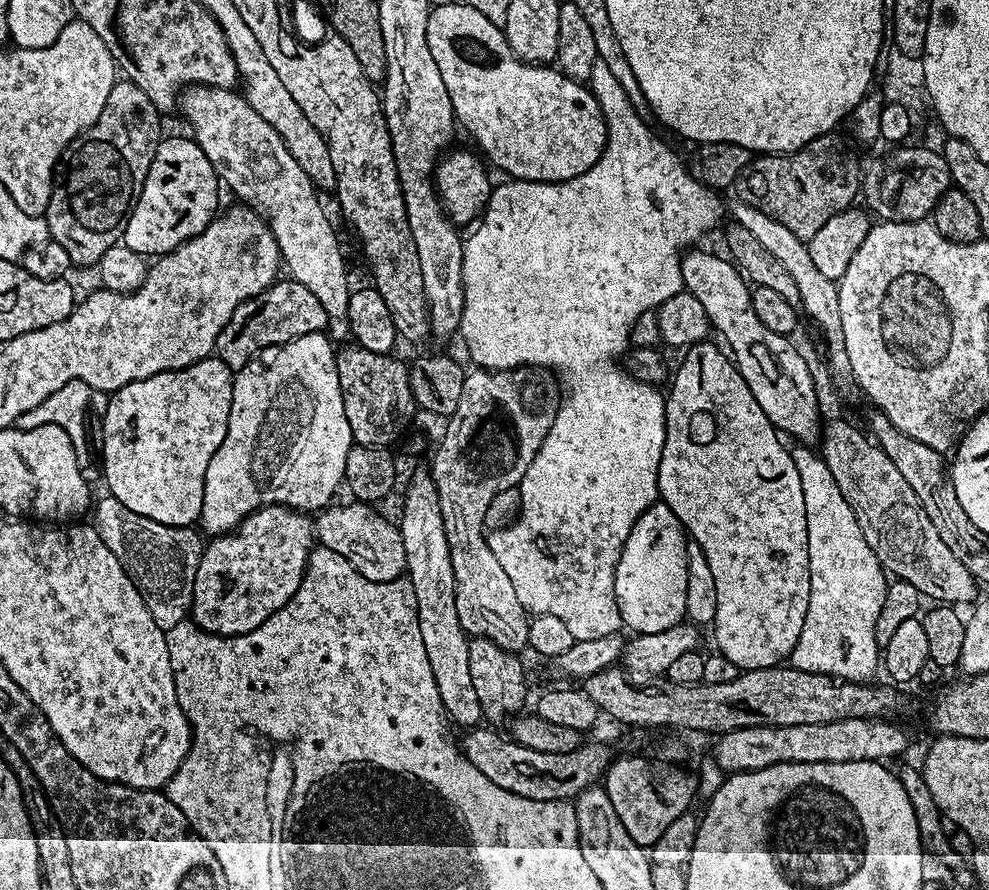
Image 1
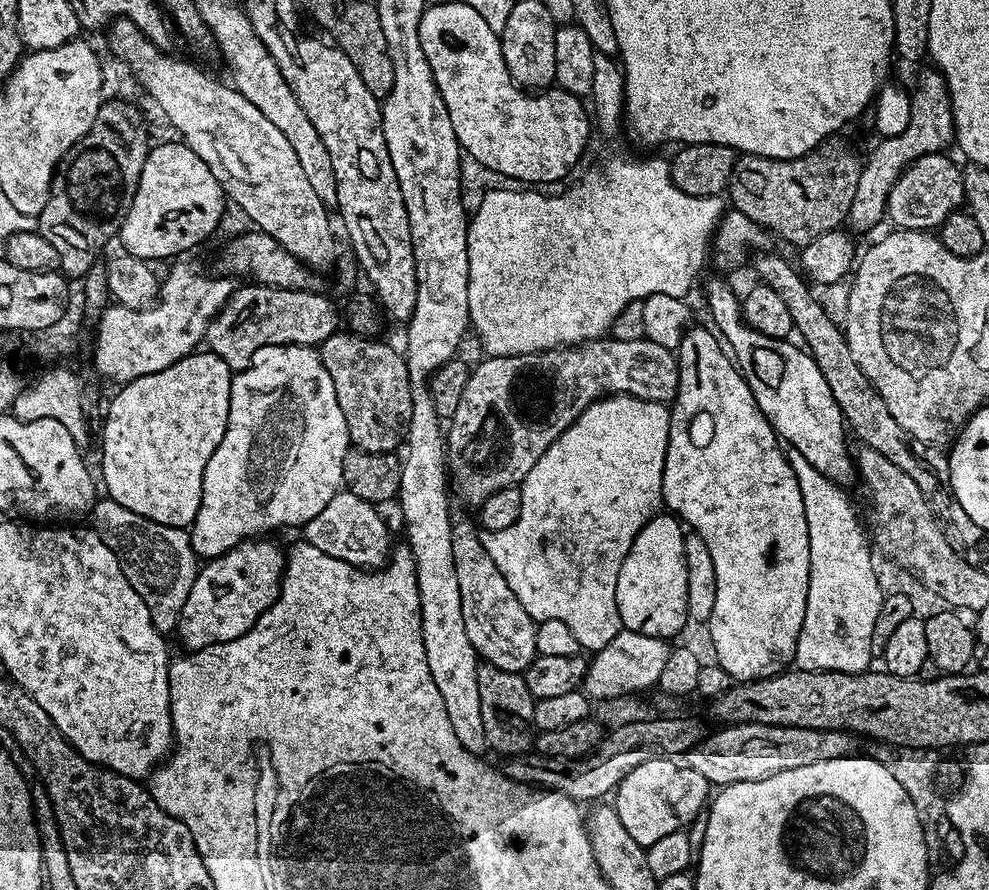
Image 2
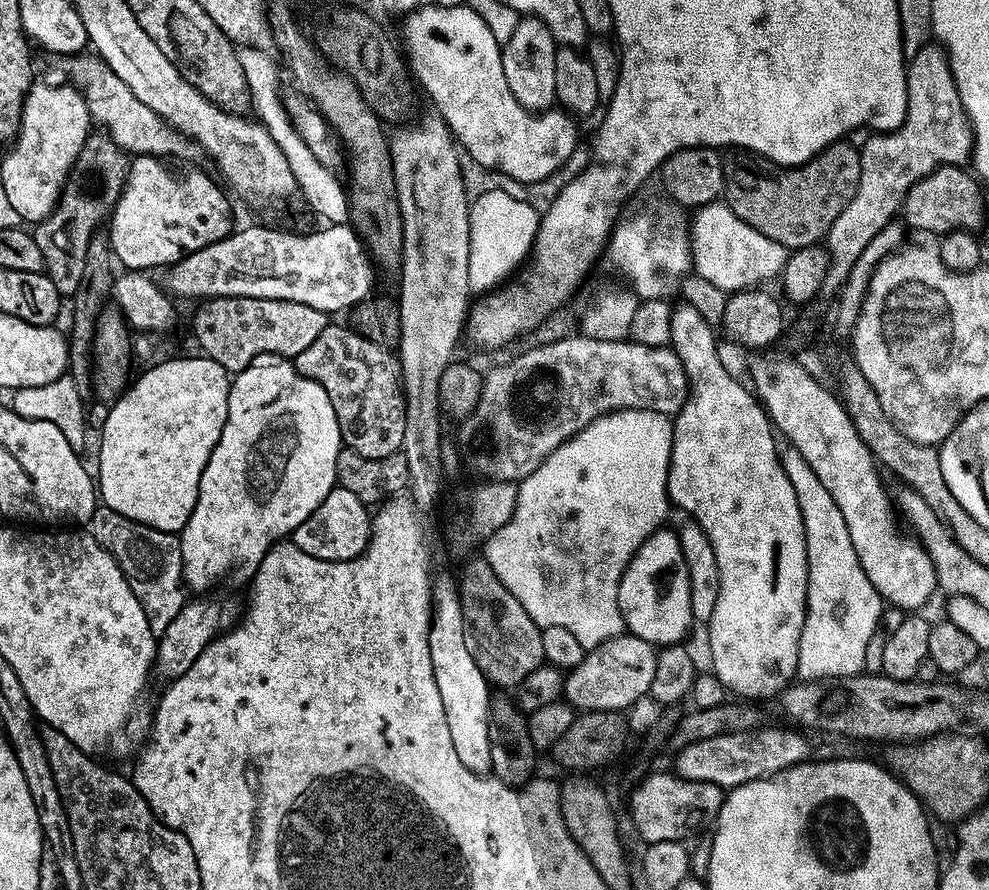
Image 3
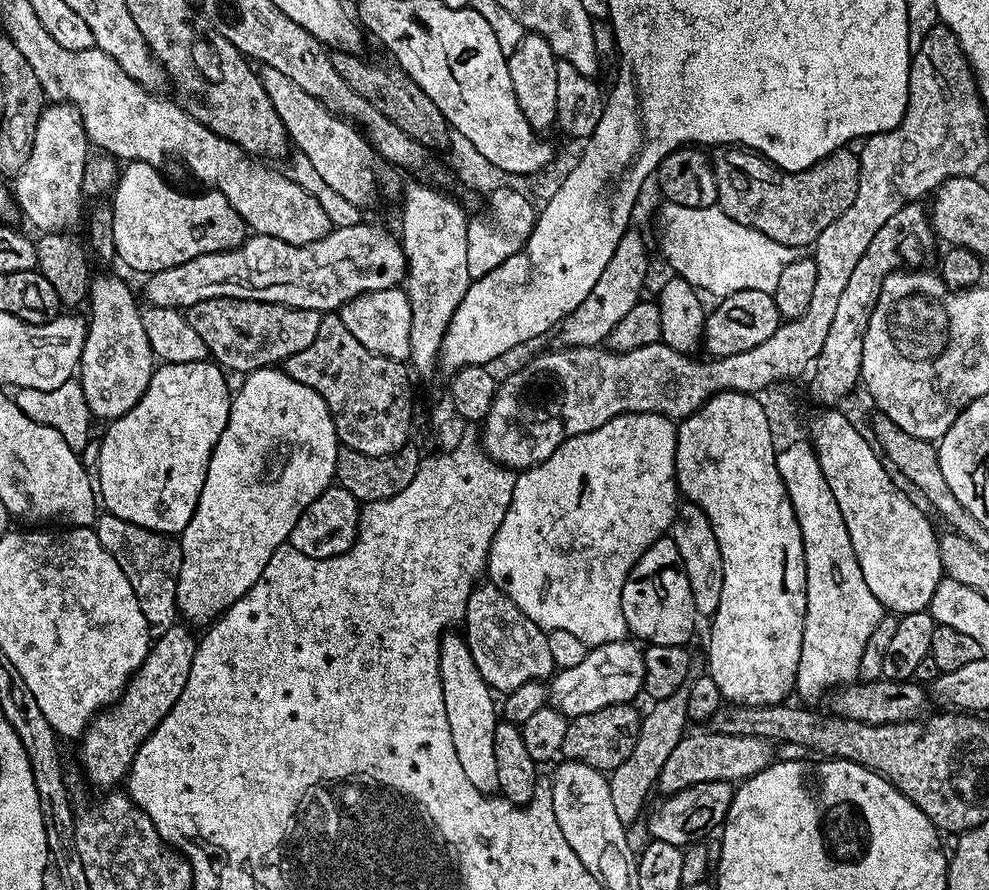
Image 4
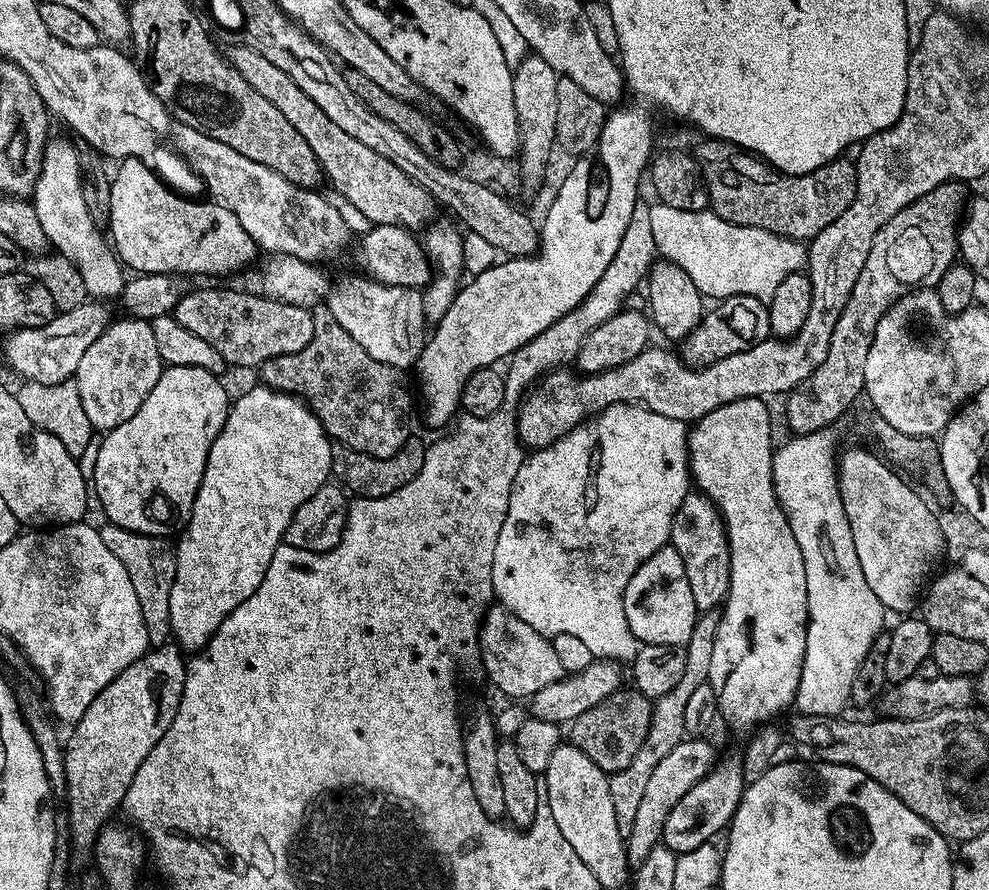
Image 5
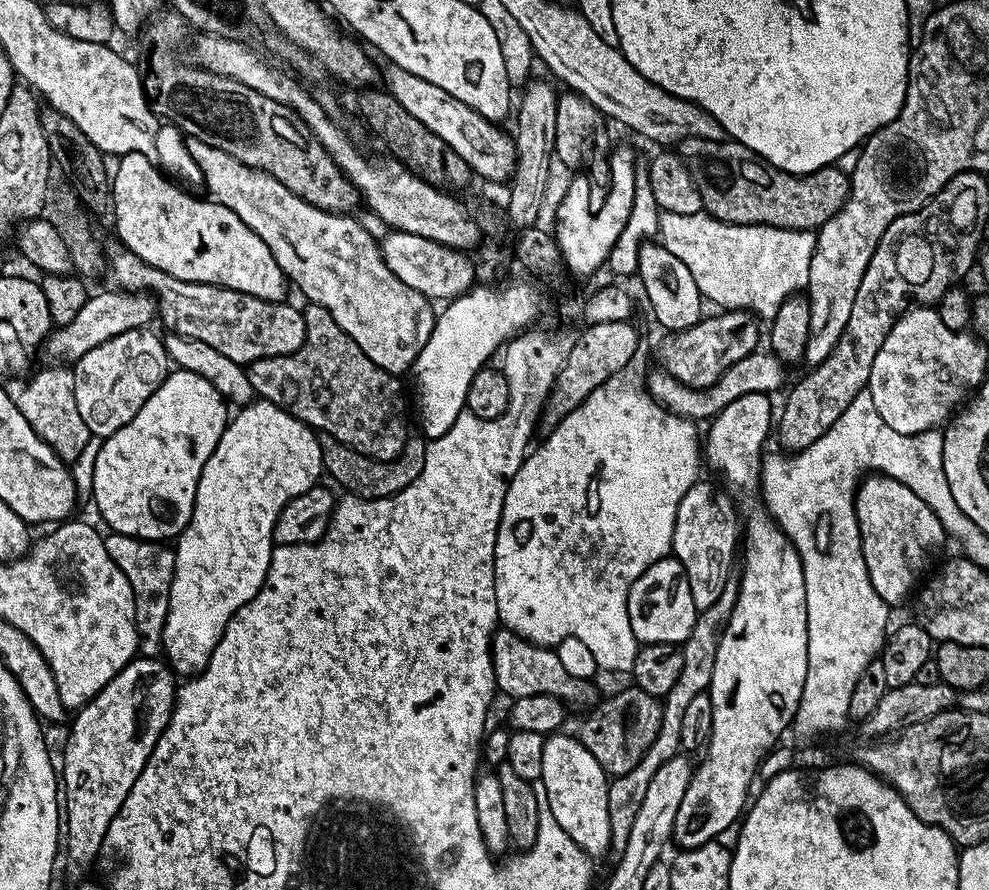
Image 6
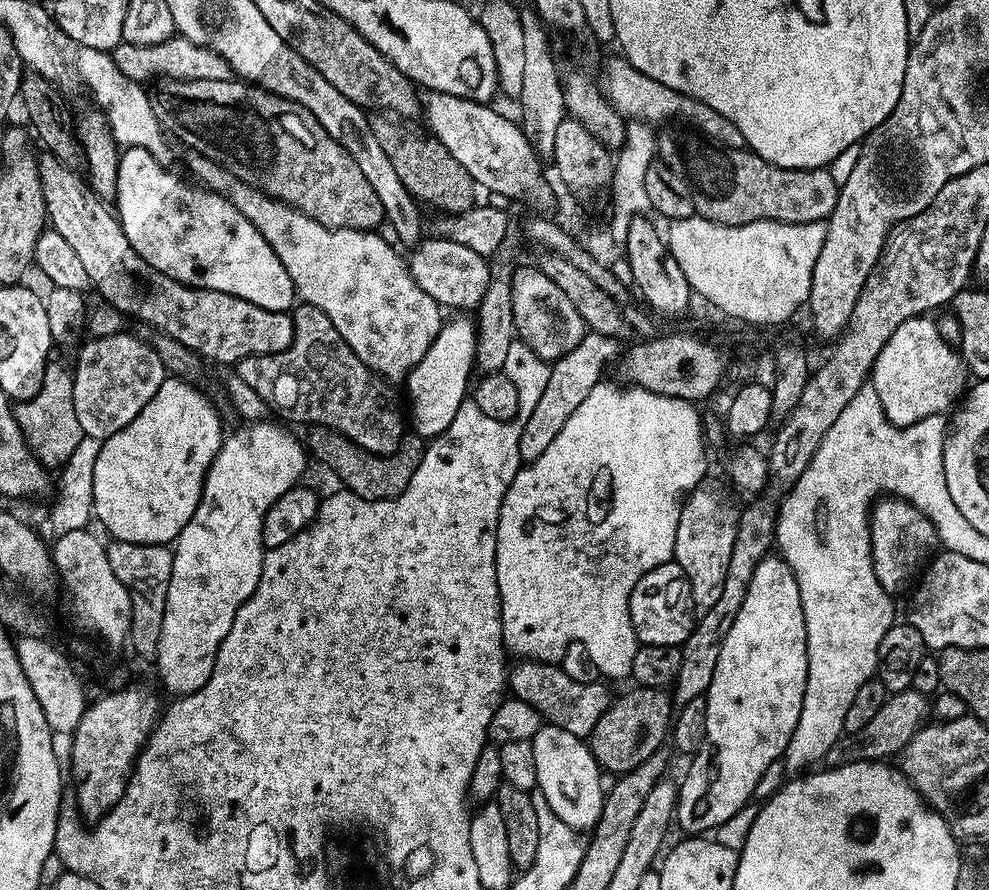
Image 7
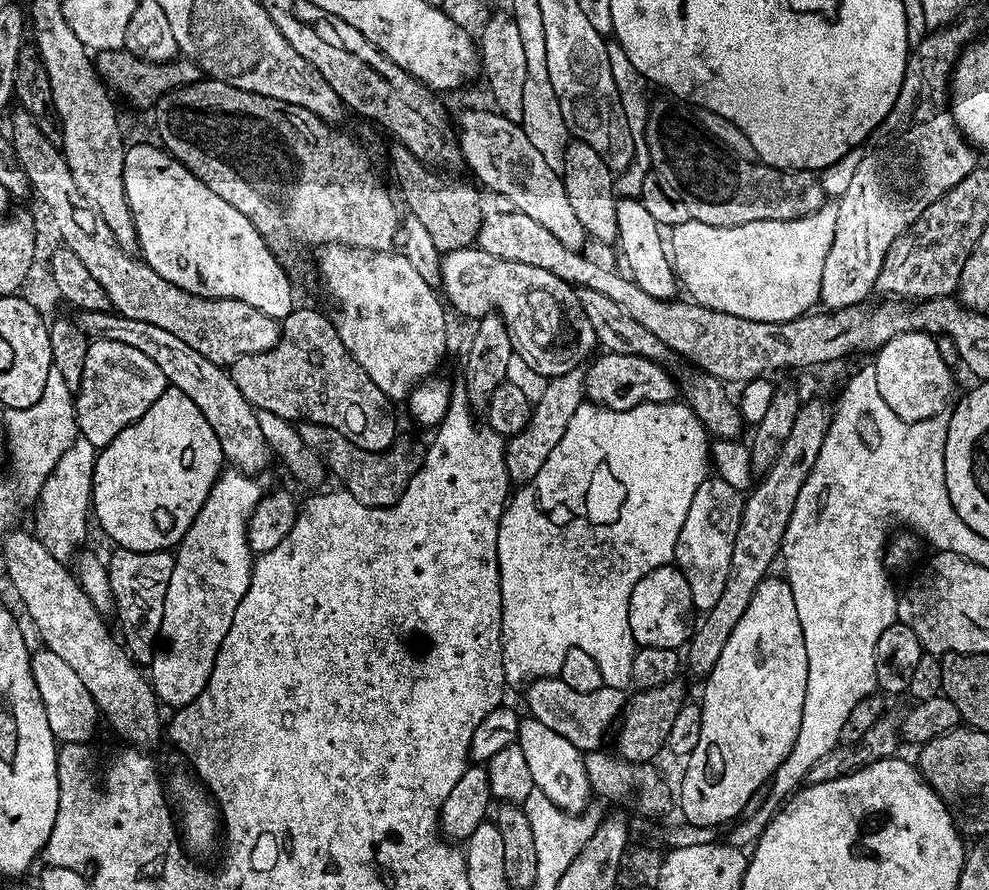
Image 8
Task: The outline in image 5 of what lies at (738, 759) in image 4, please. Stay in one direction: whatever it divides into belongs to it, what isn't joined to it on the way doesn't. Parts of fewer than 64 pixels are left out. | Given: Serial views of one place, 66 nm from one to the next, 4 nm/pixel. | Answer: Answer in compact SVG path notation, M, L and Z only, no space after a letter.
M685 738L666 758L662 758L662 763L652 771L648 779L646 791L643 794L642 802L638 805L638 815L634 817L634 826L626 833L626 845L628 863L632 866L639 866L646 862L650 850L654 850L662 840L666 818L670 818L670 810L682 802L682 794L689 792L706 774L712 771L718 763L716 748L708 738Z

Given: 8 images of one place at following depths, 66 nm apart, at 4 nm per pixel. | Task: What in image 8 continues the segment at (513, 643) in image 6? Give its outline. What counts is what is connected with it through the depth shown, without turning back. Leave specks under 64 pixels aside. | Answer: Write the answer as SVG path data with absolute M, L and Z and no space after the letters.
M544 676L541 680L531 681L527 685L528 708L538 722L550 726L557 734L562 734L566 742L574 742L574 746L583 754L595 752L601 747L604 735L613 731L618 717L624 711L626 692L623 688L590 690L590 694L582 694L582 690L573 690L554 676Z

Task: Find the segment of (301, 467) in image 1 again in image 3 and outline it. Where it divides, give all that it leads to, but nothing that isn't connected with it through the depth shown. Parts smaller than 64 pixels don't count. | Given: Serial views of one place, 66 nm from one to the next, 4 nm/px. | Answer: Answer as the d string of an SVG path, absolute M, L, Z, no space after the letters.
M272 358L267 362L252 364L250 367L242 369L241 372L235 373L228 385L228 413L226 414L226 422L222 426L220 441L214 446L214 450L206 462L206 470L202 470L200 489L198 490L198 498L196 499L194 510L190 514L186 526L178 534L180 537L180 553L184 563L185 585L191 591L192 588L196 591L193 593L208 594L211 593L208 591L227 572L255 573L264 555L275 544L279 544L281 540L291 537L292 531L298 526L302 526L302 522L306 522L306 518L310 518L310 514L314 514L314 510L318 510L318 506L322 506L322 502L326 502L326 494L330 494L330 490L337 487L335 467L341 449L342 441L340 438L340 427L338 426L338 414L334 414L334 402L330 402L330 394L326 394L326 390L318 382L314 382L301 374L296 369L295 363L289 362L284 358Z

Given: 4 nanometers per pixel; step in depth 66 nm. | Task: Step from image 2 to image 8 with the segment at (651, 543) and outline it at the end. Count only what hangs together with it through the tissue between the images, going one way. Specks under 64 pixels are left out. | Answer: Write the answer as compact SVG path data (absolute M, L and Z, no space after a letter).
M675 566L655 568L638 582L638 586L634 586L630 594L630 630L641 648L662 646L679 649L689 639L688 615L693 615L693 612L690 586Z

